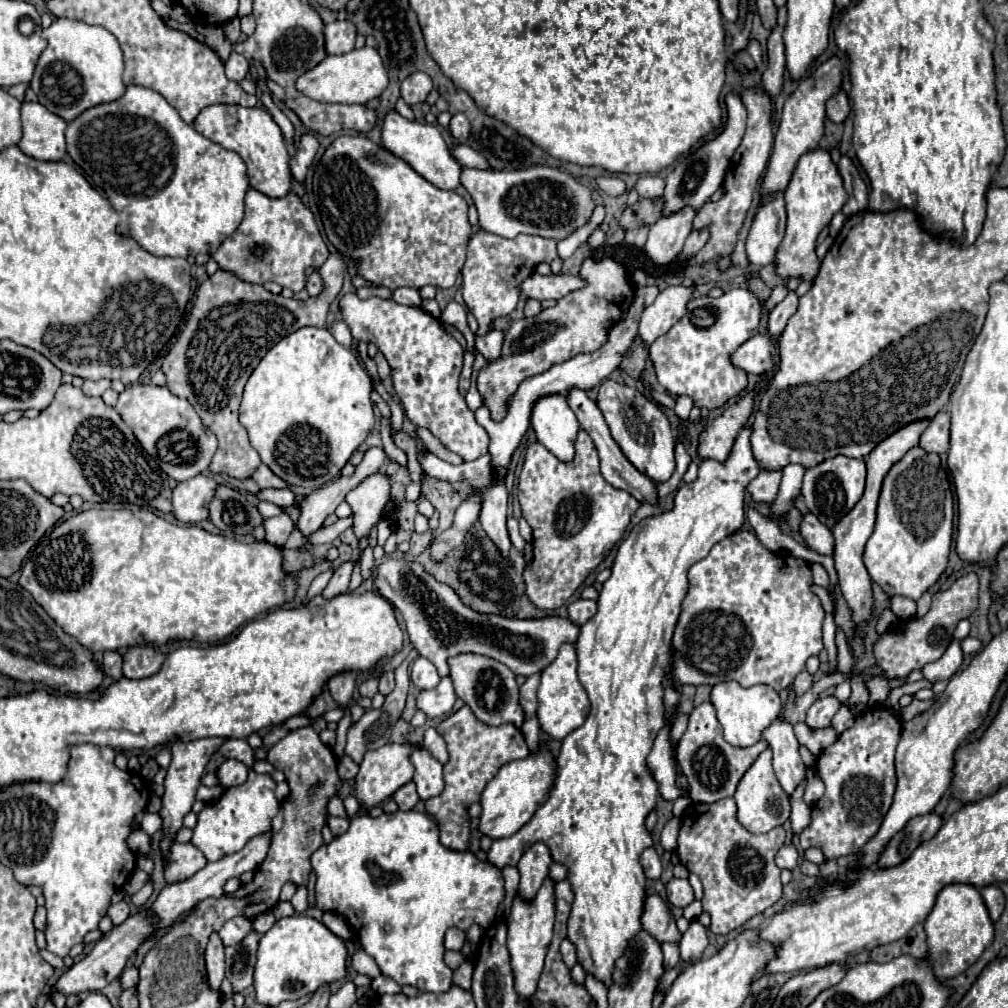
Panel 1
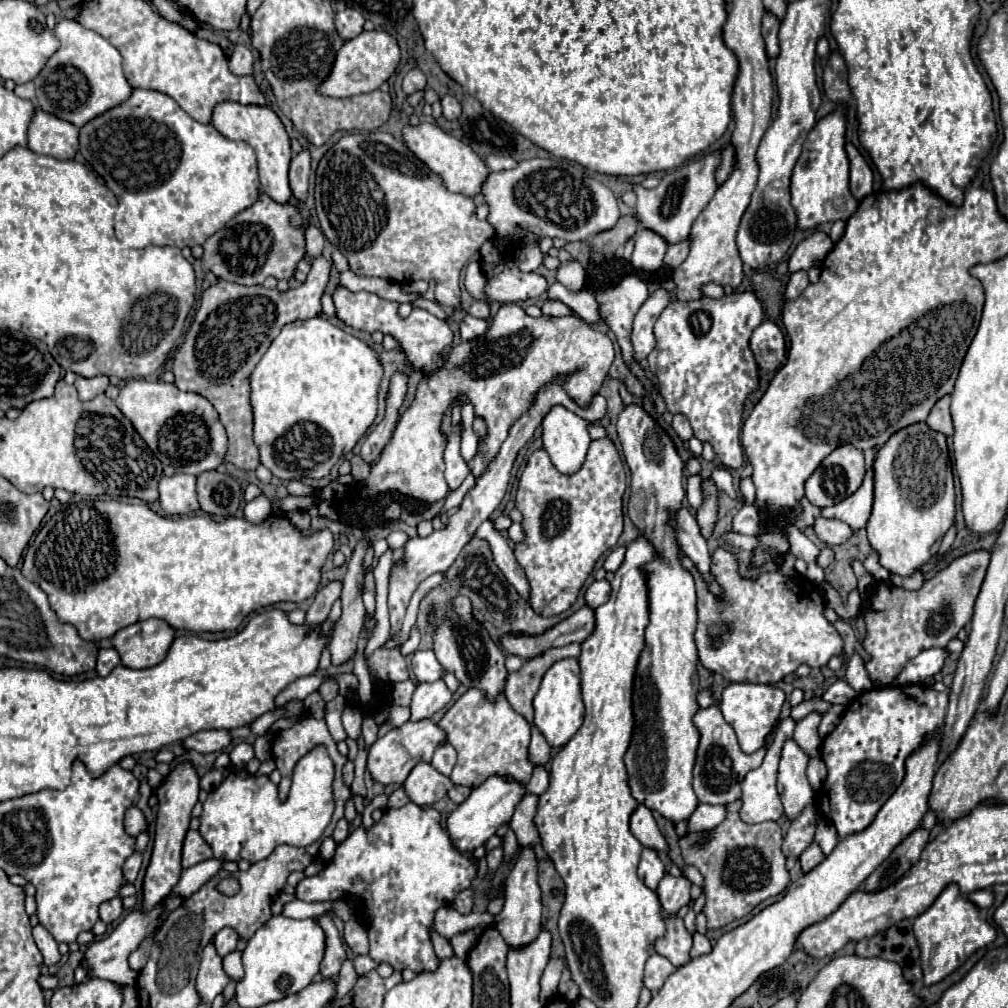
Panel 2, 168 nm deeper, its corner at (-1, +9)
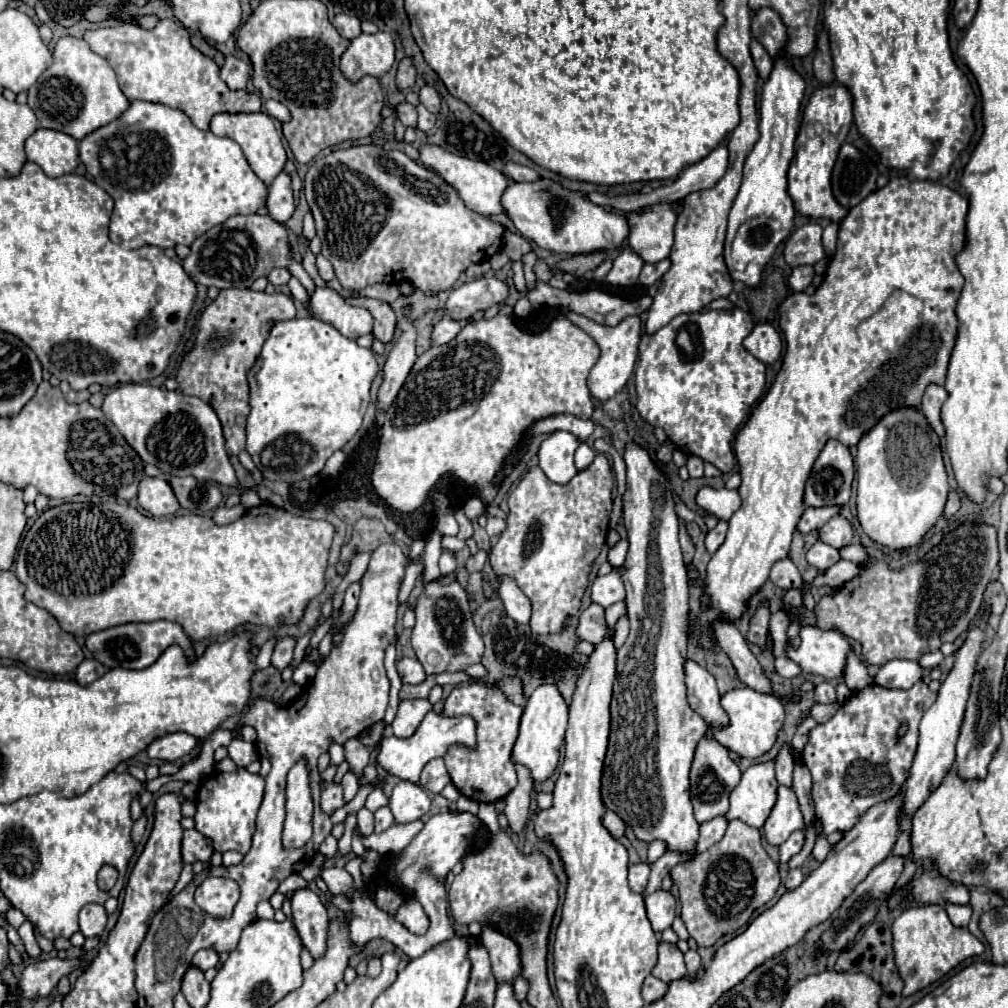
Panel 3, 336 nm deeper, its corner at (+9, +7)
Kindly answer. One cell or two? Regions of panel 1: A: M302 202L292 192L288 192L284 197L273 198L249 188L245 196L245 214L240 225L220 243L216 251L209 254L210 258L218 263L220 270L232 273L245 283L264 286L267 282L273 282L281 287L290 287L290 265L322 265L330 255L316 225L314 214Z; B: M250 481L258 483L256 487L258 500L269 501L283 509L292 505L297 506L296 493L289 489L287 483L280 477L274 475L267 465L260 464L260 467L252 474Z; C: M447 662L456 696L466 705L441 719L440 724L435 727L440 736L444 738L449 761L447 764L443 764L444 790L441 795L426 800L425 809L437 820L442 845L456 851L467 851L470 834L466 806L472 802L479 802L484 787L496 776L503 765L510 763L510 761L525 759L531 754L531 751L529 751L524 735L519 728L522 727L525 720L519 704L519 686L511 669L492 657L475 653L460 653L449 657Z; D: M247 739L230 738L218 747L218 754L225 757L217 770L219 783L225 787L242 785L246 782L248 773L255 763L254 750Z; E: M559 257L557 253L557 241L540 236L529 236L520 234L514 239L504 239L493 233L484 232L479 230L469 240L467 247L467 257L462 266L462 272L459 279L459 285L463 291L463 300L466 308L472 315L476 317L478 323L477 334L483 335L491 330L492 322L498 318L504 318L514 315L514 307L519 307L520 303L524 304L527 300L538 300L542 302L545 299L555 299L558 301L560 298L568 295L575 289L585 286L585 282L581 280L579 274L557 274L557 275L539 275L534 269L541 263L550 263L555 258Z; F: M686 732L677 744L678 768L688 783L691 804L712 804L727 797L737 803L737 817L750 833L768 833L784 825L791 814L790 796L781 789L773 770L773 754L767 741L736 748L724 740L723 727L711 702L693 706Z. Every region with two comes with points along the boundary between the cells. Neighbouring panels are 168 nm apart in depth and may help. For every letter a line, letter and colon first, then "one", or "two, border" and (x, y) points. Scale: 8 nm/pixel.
A: one
B: two, border (286, 486), (272, 488), (258, 490)
C: two, border (466, 705), (477, 718), (487, 724), (497, 725), (509, 722), (518, 728)
D: two, border (225, 759), (235, 758), (241, 760), (250, 768)
E: two, border (534, 272), (518, 285), (517, 291), (520, 302)
F: two, border (769, 748), (766, 748), (755, 759), (739, 779), (737, 787), (733, 792), (733, 797)

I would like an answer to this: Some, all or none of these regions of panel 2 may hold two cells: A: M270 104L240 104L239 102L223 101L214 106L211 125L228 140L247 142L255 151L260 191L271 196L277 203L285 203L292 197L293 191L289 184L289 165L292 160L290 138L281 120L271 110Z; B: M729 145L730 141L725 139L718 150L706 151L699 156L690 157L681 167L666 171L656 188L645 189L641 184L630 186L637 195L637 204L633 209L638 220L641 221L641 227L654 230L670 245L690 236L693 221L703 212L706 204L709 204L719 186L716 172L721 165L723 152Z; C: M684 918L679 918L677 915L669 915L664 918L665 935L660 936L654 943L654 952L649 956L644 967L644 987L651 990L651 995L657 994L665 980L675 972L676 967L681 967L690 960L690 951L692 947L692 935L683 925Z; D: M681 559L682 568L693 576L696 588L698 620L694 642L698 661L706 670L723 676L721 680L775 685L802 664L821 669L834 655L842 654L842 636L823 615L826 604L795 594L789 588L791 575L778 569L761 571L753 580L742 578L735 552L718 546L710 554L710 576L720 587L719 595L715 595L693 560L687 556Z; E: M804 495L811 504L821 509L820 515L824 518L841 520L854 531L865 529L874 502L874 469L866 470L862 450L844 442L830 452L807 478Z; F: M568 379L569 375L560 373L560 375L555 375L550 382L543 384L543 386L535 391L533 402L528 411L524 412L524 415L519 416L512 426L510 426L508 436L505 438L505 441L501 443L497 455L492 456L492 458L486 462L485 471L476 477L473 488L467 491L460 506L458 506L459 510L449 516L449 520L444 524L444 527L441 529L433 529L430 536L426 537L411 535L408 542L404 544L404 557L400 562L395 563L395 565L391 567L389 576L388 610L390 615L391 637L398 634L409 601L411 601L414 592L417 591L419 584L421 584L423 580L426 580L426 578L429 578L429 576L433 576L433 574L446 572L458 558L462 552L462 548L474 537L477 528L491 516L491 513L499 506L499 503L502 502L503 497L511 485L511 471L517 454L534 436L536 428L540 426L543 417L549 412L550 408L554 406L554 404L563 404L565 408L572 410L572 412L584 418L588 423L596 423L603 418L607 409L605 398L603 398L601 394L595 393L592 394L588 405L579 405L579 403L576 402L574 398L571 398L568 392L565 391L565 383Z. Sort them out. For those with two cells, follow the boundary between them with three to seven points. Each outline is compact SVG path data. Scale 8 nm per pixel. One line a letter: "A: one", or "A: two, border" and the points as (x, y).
A: one
B: one
C: two, border (654, 951), (667, 958), (675, 967)
D: one
E: two, border (866, 470), (862, 482), (856, 490), (837, 503), (821, 509)
F: one

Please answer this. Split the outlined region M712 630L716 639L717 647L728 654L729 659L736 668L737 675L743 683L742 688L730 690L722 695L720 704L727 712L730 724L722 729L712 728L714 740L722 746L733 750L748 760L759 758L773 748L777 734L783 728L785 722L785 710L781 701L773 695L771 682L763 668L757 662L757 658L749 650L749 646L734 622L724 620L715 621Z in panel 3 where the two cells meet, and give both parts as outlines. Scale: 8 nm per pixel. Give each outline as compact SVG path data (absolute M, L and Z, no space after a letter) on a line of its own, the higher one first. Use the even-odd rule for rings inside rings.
M715 621L712 630L717 647L728 654L743 685L757 692L773 695L771 682L734 622Z
M744 685L722 695L720 704L727 712L730 724L722 729L713 727L714 740L748 760L759 758L773 748L777 734L785 722L783 704L776 696L757 692Z

